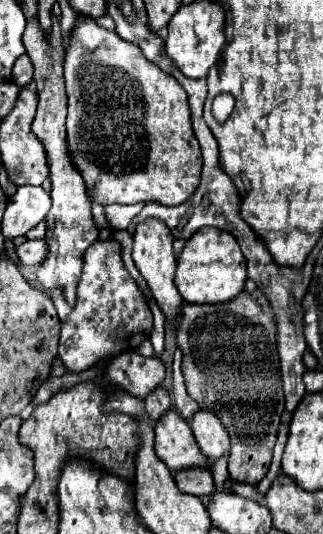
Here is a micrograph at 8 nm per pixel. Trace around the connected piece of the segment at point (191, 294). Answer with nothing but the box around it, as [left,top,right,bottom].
[175,226,247,304]

